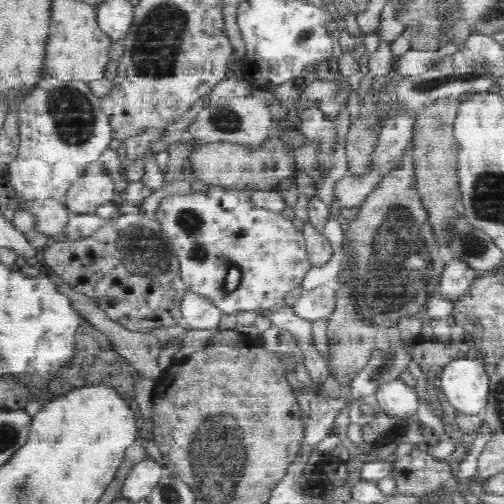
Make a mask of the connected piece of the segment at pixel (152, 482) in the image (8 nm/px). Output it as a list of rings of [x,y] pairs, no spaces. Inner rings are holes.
[[[145,452],[143,460],[134,464],[134,467],[127,475],[120,496],[132,501],[147,499],[153,488],[161,480],[164,472],[163,466],[160,466],[152,456],[147,455],[147,452]]]

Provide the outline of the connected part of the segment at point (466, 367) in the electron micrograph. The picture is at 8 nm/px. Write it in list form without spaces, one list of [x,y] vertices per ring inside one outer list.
[[[457,358],[440,376],[441,388],[455,410],[464,414],[483,411],[490,394],[490,379],[482,360]]]

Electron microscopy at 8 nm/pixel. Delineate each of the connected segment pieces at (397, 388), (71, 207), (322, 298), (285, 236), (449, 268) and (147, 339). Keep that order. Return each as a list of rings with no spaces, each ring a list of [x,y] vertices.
[[[401,379],[389,382],[375,392],[380,412],[388,417],[400,421],[418,421],[416,410],[419,406],[419,397],[416,390],[412,389]]]
[[[99,161],[67,190],[64,206],[70,214],[94,213],[108,201],[115,200],[112,177]]]
[[[324,284],[318,288],[302,289],[292,310],[296,316],[306,320],[329,320],[335,311],[337,291],[332,285]]]
[[[211,185],[206,191],[182,196],[169,196],[166,197],[158,207],[154,219],[162,225],[171,244],[171,248],[179,261],[178,268],[180,271],[180,278],[182,279],[182,283],[184,283],[186,292],[206,297],[206,299],[216,306],[216,308],[220,309],[220,312],[222,313],[228,314],[256,310],[263,311],[275,304],[283,304],[284,296],[292,289],[301,286],[304,274],[306,274],[308,269],[312,266],[312,264],[308,263],[306,257],[304,235],[296,229],[293,220],[285,218],[282,213],[276,213],[275,211],[268,210],[264,207],[256,206],[255,203],[251,201],[250,192],[245,189],[233,189],[230,187]]]
[[[453,260],[445,265],[445,269],[439,276],[436,294],[440,296],[440,299],[454,304],[468,292],[473,279],[477,277],[476,273],[464,262]]]
[[[56,278],[55,281],[57,282],[59,291],[69,297],[75,310],[80,315],[83,315],[88,320],[88,323],[95,327],[96,330],[103,332],[109,338],[113,344],[113,349],[117,350],[118,354],[121,354],[122,358],[128,363],[128,366],[146,379],[155,380],[161,375],[164,370],[159,367],[158,352],[160,352],[162,342],[155,335],[146,333],[145,331],[133,331],[110,320],[100,309],[96,308],[96,305],[92,304],[92,301],[85,300],[84,296],[80,296],[80,293],[74,292],[74,289],[69,287],[67,283],[59,281]]]

